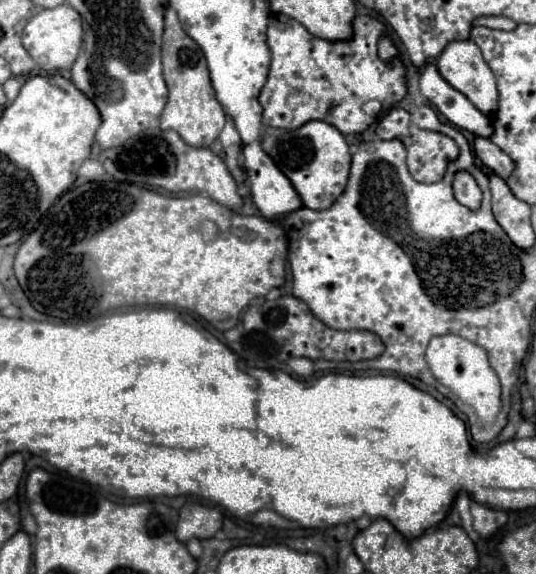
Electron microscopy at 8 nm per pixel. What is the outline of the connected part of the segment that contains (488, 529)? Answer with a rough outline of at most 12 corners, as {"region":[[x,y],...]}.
{"region":[[471,501],[473,529],[483,537],[507,523],[507,513]]}

